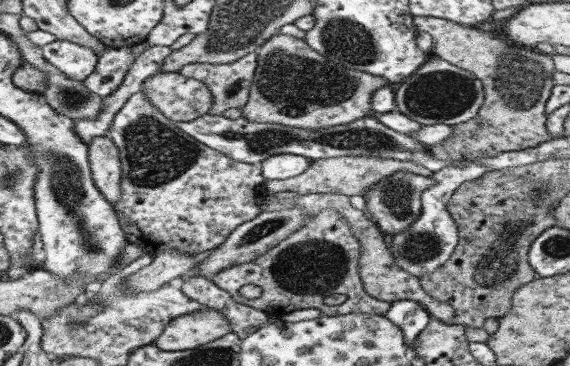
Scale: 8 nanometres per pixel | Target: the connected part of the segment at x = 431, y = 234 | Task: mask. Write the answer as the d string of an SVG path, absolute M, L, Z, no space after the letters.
M466 163L464 168L444 167L431 174L435 184L425 189L421 195L421 212L414 225L408 231L394 233L391 238L386 238L388 251L394 257L394 263L406 273L414 277L434 273L442 267L453 255L459 242L458 227L448 209L449 199L454 190L465 181L476 180L482 174L488 173L490 168L484 164Z

